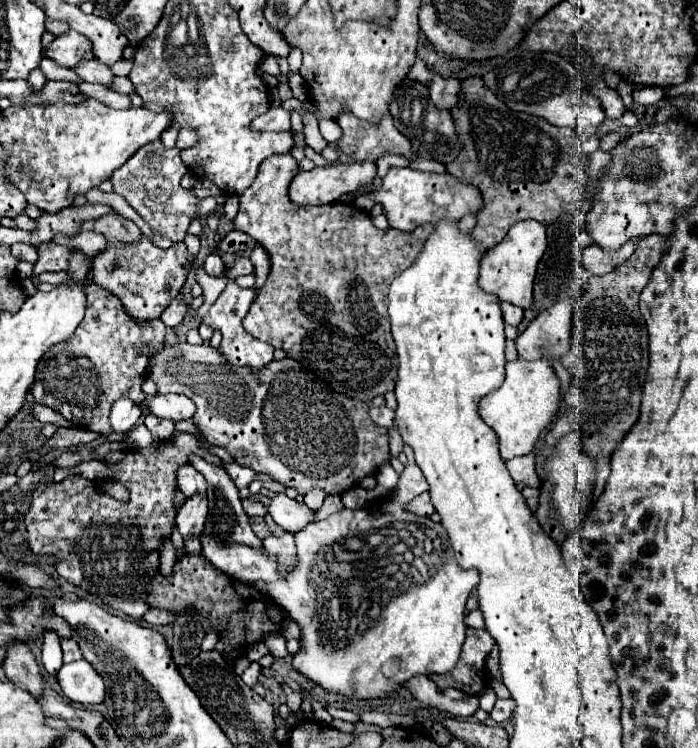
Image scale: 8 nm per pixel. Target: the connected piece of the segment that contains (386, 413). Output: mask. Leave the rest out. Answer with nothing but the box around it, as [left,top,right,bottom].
[369,407,395,427]

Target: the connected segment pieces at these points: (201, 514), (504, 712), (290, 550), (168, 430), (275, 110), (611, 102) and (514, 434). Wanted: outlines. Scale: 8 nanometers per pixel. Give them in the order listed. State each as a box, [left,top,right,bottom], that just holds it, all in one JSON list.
[[175,495,207,537],[489,699,515,723],[263,533,295,573],[145,415,175,441],[253,107,291,132],[591,81,625,119],[479,361,559,461]]

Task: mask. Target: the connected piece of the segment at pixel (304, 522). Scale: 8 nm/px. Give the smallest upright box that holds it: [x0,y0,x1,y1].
[267,493,315,533]

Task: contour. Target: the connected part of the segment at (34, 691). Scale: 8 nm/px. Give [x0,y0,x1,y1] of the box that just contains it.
[3,643,43,699]

